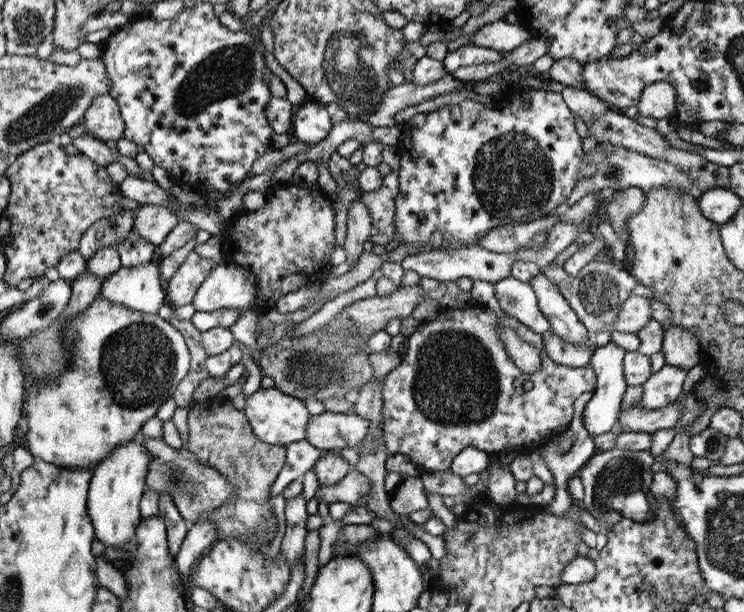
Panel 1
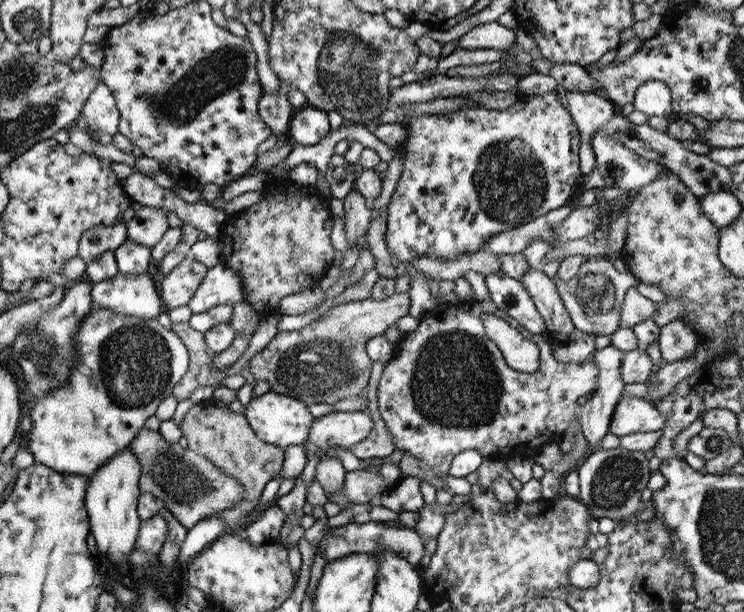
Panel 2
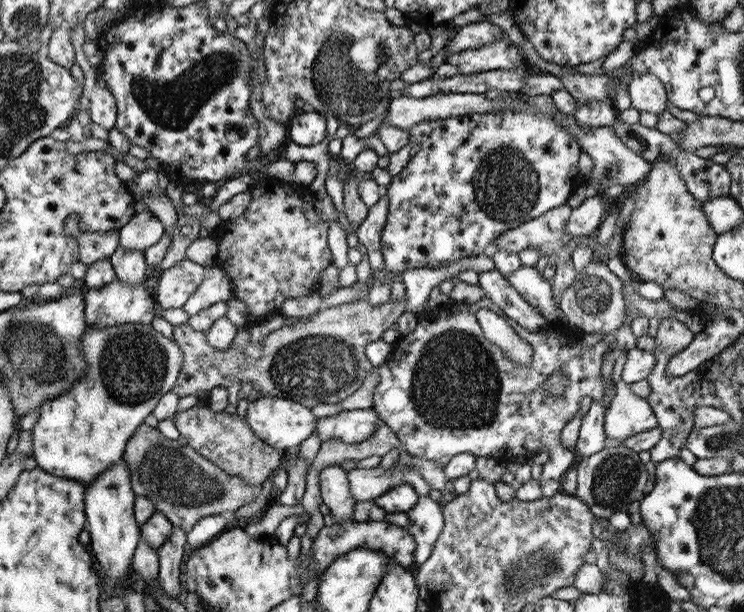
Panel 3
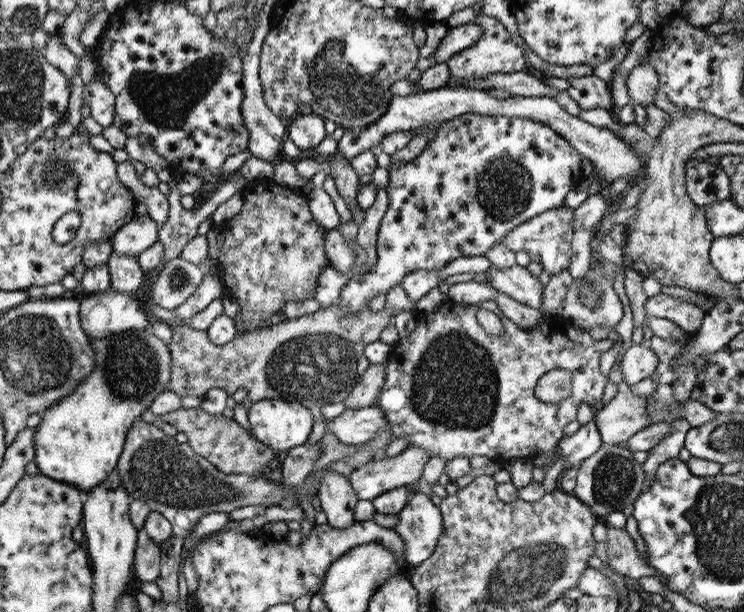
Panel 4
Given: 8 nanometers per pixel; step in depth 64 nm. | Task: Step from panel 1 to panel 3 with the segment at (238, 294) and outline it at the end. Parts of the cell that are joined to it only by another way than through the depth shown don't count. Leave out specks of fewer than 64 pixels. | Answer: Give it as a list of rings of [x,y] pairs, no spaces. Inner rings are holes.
[[[209,266],[205,270],[205,278],[199,284],[199,288],[189,296],[189,300],[181,306],[181,310],[187,314],[187,318],[199,314],[201,310],[209,308],[211,304],[217,302],[229,302],[235,300],[233,294],[233,284],[229,276],[219,268],[219,266]]]

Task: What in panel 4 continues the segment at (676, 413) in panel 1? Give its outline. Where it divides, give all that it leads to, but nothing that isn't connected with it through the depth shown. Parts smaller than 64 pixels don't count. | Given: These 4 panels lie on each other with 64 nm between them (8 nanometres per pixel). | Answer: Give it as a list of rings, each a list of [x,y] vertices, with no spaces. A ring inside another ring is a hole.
[[[625,382],[617,384],[613,400],[595,414],[595,428],[605,446],[621,446],[649,424],[651,416],[647,414],[647,398],[635,396]]]

